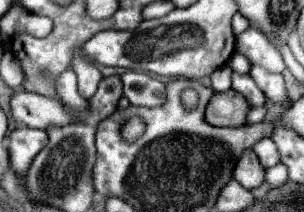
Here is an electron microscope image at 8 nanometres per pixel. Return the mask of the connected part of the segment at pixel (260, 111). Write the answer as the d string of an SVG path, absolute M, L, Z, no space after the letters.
M265 103L264 106L252 108L246 118L246 124L251 125L254 123L262 122L269 108L269 104Z

